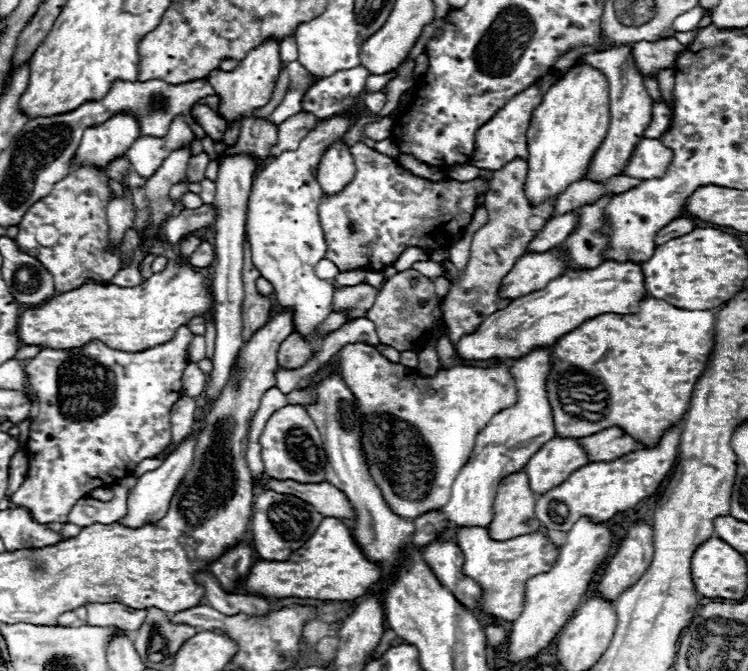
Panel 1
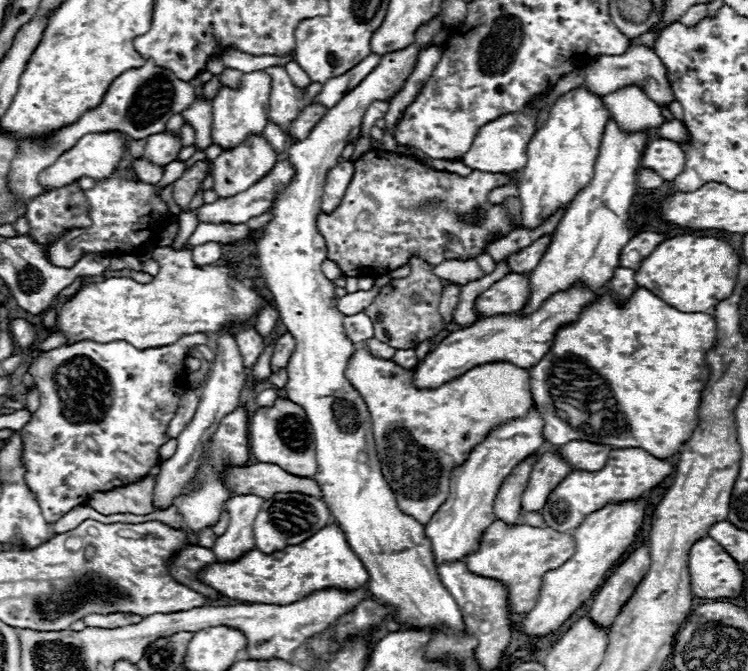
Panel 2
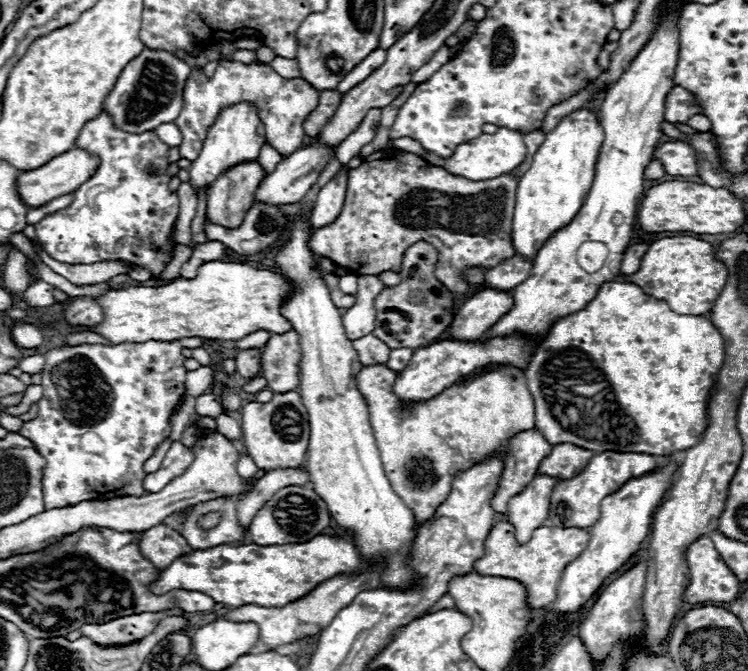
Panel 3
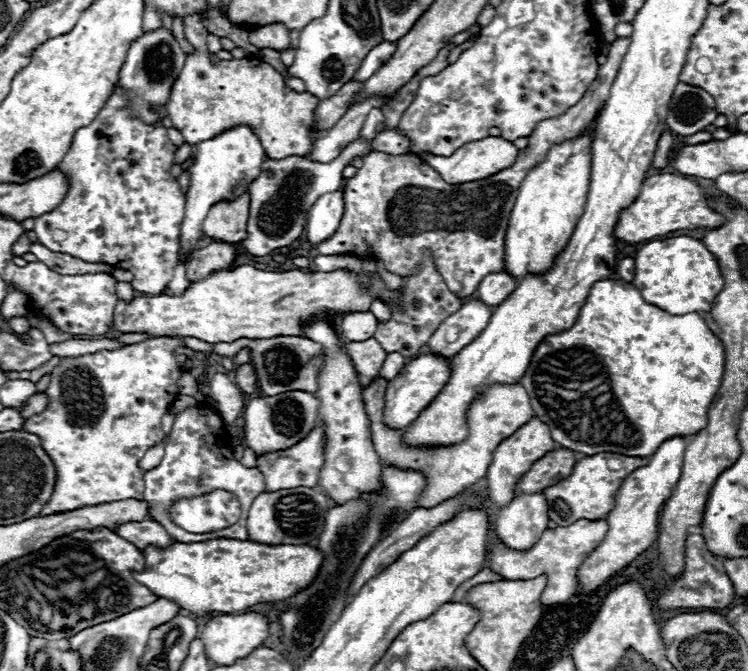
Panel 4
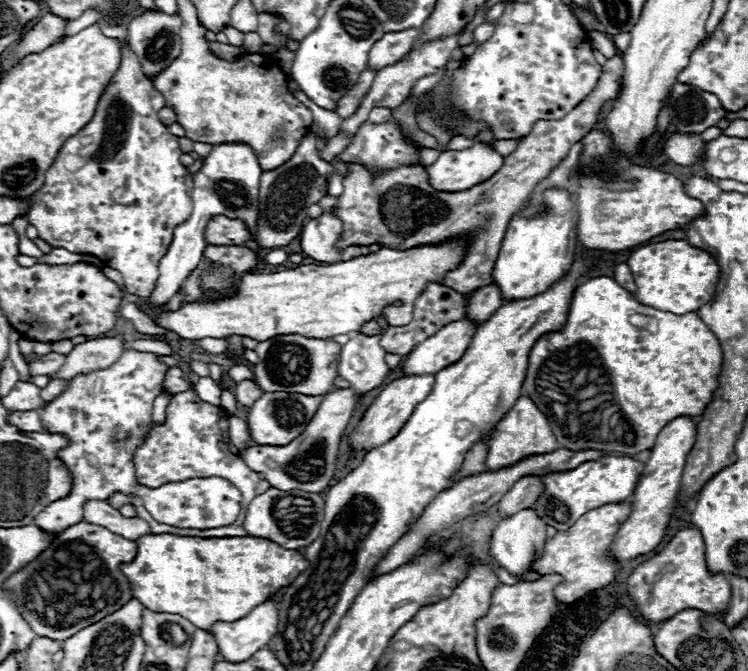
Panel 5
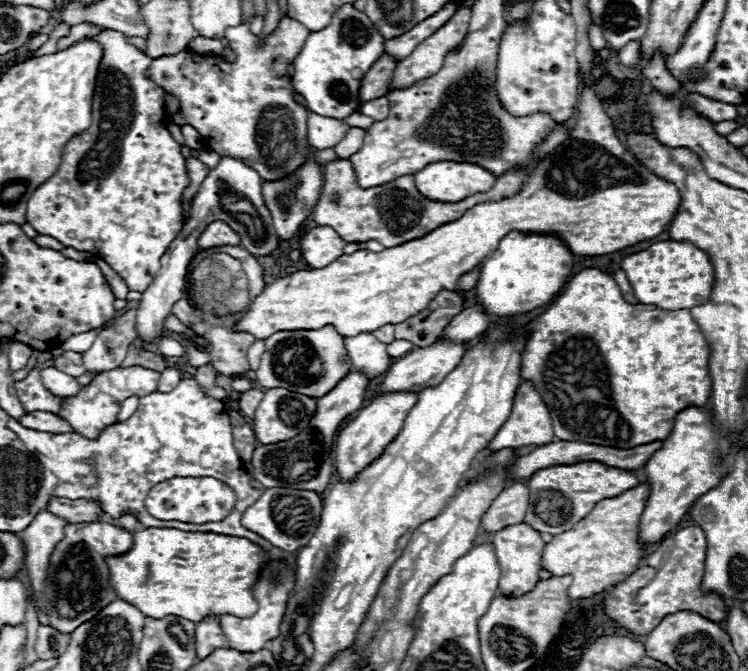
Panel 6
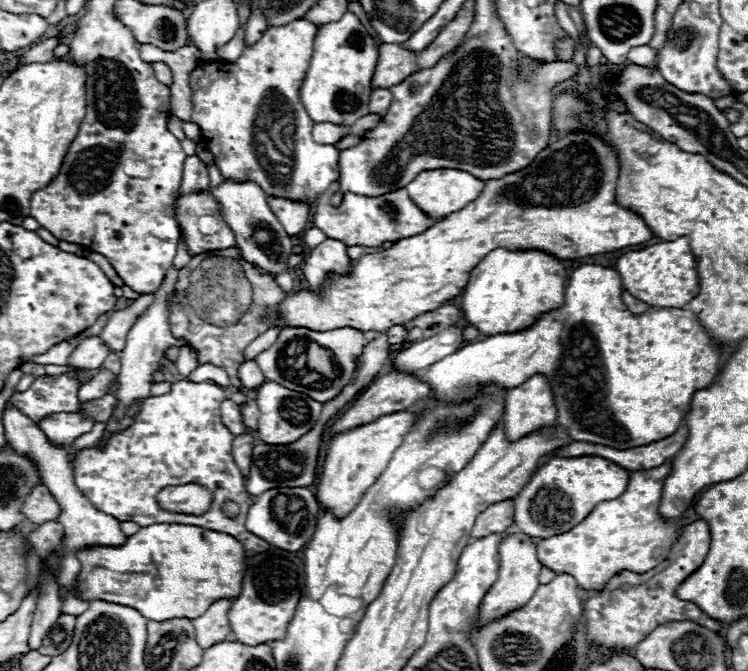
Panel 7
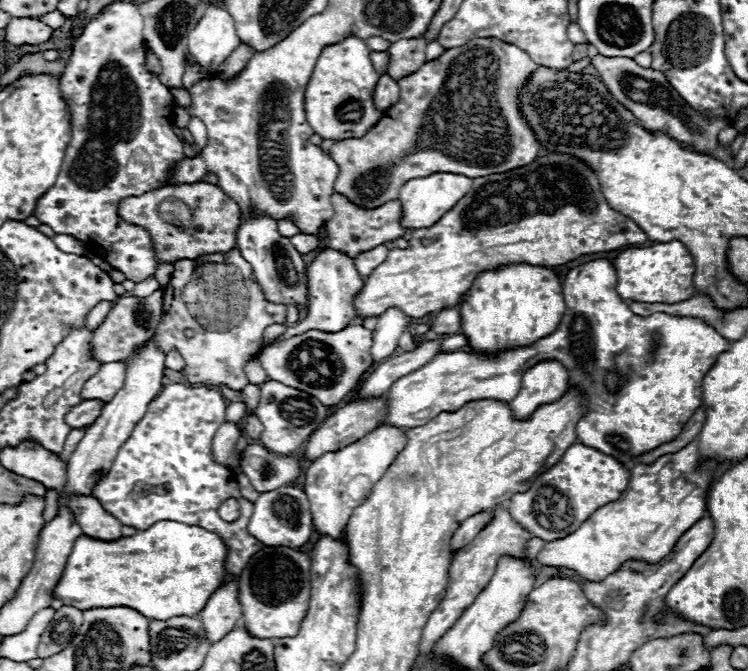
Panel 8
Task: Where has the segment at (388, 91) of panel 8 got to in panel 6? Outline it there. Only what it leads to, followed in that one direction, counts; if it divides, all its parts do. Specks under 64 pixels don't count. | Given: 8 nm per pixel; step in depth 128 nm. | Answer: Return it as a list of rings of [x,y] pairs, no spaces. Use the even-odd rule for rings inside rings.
[[[382,96],[382,98],[374,98],[374,100],[368,100],[362,104],[360,108],[362,114],[374,118],[374,120],[384,120],[388,116],[388,98]]]

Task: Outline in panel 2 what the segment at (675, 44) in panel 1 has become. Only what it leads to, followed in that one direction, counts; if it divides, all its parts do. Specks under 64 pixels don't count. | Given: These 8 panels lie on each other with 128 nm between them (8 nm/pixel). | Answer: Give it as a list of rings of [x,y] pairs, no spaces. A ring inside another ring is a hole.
[[[630,46],[624,54],[620,56],[606,56],[602,54],[600,58],[594,58],[588,66],[586,66],[586,72],[584,72],[584,86],[586,90],[590,90],[592,94],[598,94],[598,96],[606,96],[606,94],[612,94],[614,90],[626,86],[626,84],[644,84],[646,88],[646,94],[658,104],[658,106],[670,106],[676,98],[668,86],[668,80],[666,80],[666,68],[662,64],[662,60],[656,56],[654,50],[650,48],[644,48],[644,46]]]

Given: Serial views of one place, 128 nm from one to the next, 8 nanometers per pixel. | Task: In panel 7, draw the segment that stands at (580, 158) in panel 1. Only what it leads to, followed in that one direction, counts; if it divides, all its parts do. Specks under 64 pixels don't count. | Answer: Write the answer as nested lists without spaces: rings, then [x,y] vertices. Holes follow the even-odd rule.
[[[498,248],[488,254],[470,274],[470,280],[462,292],[464,318],[484,336],[526,330],[542,314],[558,310],[564,304],[566,278],[566,268],[550,254],[538,250],[514,252]]]

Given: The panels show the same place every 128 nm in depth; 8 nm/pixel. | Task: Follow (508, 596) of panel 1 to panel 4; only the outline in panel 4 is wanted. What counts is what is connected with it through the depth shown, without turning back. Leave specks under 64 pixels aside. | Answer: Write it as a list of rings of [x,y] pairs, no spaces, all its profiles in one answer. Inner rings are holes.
[[[606,518],[578,520],[570,526],[558,526],[554,530],[546,530],[542,538],[536,542],[536,546],[532,546],[528,552],[514,552],[498,542],[494,548],[494,554],[488,558],[488,566],[508,580],[532,580],[540,574],[548,574],[548,584],[542,594],[542,604],[546,606],[564,604],[580,588],[580,582],[578,582],[580,564],[588,558],[592,550],[596,550],[596,546],[600,546],[600,542],[606,538],[606,532],[608,532]]]

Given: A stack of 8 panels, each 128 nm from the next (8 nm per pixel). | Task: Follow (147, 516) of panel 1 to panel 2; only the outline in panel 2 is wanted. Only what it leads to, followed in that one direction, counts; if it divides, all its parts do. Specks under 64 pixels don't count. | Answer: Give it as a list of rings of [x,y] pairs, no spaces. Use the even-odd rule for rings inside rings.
[[[230,332],[220,334],[214,364],[210,368],[210,374],[206,378],[206,384],[200,388],[200,406],[198,406],[192,422],[188,424],[188,428],[178,436],[178,450],[176,450],[176,454],[162,464],[162,470],[156,476],[154,506],[158,510],[168,508],[172,504],[172,500],[182,492],[182,488],[186,486],[186,482],[190,482],[190,478],[194,476],[196,466],[200,462],[200,454],[204,450],[204,444],[216,432],[216,428],[220,424],[220,418],[224,418],[224,414],[230,414],[230,412],[234,412],[238,408],[240,392],[242,392],[244,384],[248,382],[248,376],[246,374],[248,372],[242,366],[242,356],[240,356],[240,350],[236,346],[236,338]]]

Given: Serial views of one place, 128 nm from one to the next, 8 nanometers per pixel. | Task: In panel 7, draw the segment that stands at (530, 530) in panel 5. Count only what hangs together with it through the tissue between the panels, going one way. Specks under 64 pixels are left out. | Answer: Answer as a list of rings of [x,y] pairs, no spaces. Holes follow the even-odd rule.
[[[512,532],[508,534],[500,546],[498,546],[498,554],[500,554],[500,568],[498,568],[498,580],[490,586],[490,590],[486,592],[486,596],[482,598],[480,606],[478,606],[478,616],[476,616],[476,622],[470,630],[470,644],[474,644],[476,640],[476,634],[480,632],[480,628],[488,626],[490,622],[494,620],[500,620],[504,616],[508,616],[510,612],[518,610],[520,606],[524,606],[532,594],[536,592],[538,588],[538,574],[540,574],[540,568],[542,564],[538,562],[536,558],[536,544],[530,540],[530,536],[522,534],[522,532]]]

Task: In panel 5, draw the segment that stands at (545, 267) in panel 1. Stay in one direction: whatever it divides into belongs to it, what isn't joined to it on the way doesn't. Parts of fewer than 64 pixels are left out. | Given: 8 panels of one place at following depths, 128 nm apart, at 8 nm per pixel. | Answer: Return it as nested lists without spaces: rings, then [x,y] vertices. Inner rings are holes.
[[[466,318],[444,326],[408,354],[402,366],[404,376],[436,374],[436,370],[444,370],[444,366],[458,362],[468,348],[468,342],[472,342],[474,332],[476,326]]]

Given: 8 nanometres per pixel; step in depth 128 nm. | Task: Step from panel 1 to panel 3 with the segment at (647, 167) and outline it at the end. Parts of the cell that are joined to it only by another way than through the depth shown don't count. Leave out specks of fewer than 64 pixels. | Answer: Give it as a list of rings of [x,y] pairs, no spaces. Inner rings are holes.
[[[684,142],[662,144],[656,150],[654,158],[662,160],[666,174],[672,174],[672,176],[696,176],[698,174],[698,162],[694,156],[694,148]]]

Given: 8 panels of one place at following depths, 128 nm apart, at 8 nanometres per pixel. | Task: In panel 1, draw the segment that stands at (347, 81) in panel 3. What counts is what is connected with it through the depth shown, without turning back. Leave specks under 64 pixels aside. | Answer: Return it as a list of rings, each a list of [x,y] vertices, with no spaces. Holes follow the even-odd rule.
[[[356,66],[318,80],[302,98],[302,108],[316,114],[318,120],[340,114],[352,104],[352,98],[364,90],[368,76],[370,72],[364,66]]]

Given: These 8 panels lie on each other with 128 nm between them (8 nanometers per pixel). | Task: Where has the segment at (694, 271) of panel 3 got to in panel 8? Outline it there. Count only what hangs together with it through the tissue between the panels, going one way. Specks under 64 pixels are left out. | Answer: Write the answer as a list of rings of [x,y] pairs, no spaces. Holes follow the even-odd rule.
[[[660,242],[648,248],[628,248],[614,260],[618,274],[618,296],[632,302],[682,302],[694,296],[694,260],[678,242]]]

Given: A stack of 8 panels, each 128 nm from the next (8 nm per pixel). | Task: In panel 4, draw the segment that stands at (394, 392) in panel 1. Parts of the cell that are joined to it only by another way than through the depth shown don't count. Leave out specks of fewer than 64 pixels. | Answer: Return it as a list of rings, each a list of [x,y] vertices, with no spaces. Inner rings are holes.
[[[378,376],[364,392],[362,392],[362,400],[366,406],[366,412],[370,416],[370,428],[372,428],[372,444],[376,454],[394,466],[400,468],[414,468],[414,470],[424,470],[426,478],[428,478],[428,486],[424,490],[424,494],[418,498],[420,506],[436,506],[436,502],[444,502],[452,496],[456,496],[458,492],[474,486],[476,482],[480,482],[486,476],[486,470],[492,462],[492,452],[496,450],[496,446],[508,438],[508,434],[512,434],[512,430],[518,430],[524,422],[528,422],[528,418],[534,416],[532,406],[530,406],[530,398],[526,394],[526,390],[520,384],[514,386],[490,386],[486,390],[486,394],[476,400],[470,410],[468,410],[468,428],[470,434],[464,442],[456,444],[456,446],[448,446],[448,448],[432,448],[432,450],[418,450],[418,448],[408,448],[400,444],[400,434],[402,430],[390,430],[382,424],[382,410],[384,410],[384,390],[386,390],[388,382]]]

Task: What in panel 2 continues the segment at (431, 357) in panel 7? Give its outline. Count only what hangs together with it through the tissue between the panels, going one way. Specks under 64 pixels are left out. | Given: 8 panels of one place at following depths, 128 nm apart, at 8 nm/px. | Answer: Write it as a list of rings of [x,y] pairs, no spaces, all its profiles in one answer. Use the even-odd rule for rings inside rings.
[[[546,234],[546,236],[538,238],[536,242],[532,242],[530,246],[526,246],[524,250],[518,250],[518,252],[510,254],[508,260],[506,260],[508,268],[510,268],[510,274],[528,274],[528,272],[532,272],[538,266],[538,262],[540,262],[548,244],[550,244],[550,236]]]

